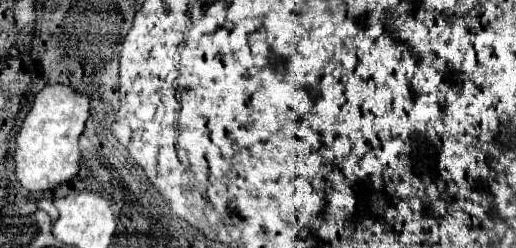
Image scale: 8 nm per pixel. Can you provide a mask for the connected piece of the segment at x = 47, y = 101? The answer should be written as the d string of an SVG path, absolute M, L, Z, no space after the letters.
M46 84L34 98L16 138L16 178L28 192L54 190L80 170L78 138L90 116L90 100L66 84Z

